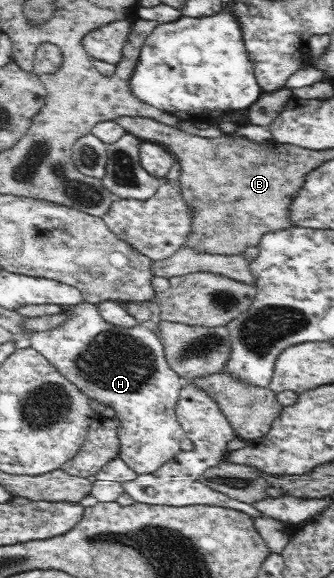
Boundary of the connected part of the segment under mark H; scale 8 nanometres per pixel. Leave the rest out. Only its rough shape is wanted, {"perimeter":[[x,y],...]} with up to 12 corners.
{"perimeter":[[65,309],[31,334],[119,422],[135,475],[174,460],[184,381],[150,325]]}

